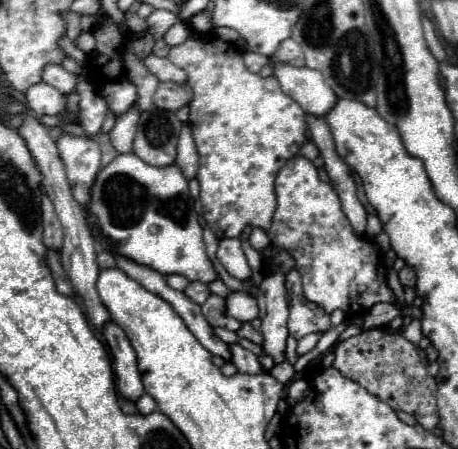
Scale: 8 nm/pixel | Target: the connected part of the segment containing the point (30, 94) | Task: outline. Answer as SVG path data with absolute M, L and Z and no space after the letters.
M37 83L27 89L27 107L35 115L59 115L65 109L65 95L47 83Z

